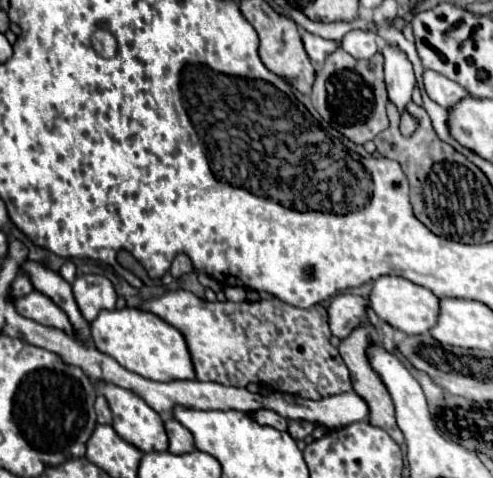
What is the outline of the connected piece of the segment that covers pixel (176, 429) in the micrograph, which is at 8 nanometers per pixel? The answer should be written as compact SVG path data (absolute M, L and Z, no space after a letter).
M170 418L170 420L166 420L164 426L166 426L168 438L170 438L170 448L168 450L172 454L186 454L186 452L194 450L194 438L180 422Z

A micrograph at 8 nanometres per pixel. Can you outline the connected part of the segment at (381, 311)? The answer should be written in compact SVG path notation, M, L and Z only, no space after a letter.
M382 276L372 284L370 294L370 306L378 314L378 318L386 320L390 326L406 332L408 336L424 334L430 328L436 326L436 320L440 316L440 300L434 296L432 290L412 284L410 280L402 276Z

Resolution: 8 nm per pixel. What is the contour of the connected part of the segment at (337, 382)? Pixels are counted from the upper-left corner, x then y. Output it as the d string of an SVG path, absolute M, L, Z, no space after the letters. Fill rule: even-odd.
M174 290L166 292L162 298L152 298L138 306L140 310L152 312L162 318L166 324L180 330L188 344L188 352L192 356L196 380L200 382L218 382L224 386L238 386L244 388L248 384L268 386L278 392L298 394L302 398L320 400L326 396L336 396L342 392L350 392L350 372L340 358L340 352L330 344L330 328L328 328L328 314L326 308L316 304L312 308L296 308L282 304L282 300L270 298L260 302L208 302L194 296L188 290Z

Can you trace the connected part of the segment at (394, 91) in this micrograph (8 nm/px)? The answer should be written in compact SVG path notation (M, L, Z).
M386 44L382 48L384 54L384 74L386 74L386 88L388 88L388 98L398 106L402 112L406 104L410 102L412 90L416 86L412 62L396 44Z

